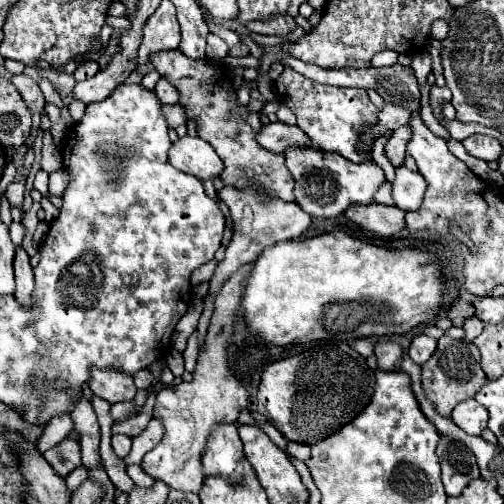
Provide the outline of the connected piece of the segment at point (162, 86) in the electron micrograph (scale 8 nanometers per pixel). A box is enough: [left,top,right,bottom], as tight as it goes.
[155,78,179,104]

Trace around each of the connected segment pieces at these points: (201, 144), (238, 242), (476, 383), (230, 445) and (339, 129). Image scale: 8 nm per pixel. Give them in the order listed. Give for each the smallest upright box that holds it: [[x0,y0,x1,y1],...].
[[169,136,225,180],[211,186,311,298],[421,336,487,416],[203,424,243,482],[275,68,379,164]]

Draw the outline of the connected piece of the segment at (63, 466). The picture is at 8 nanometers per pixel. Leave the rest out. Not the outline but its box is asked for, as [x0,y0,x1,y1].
[43,438,81,478]

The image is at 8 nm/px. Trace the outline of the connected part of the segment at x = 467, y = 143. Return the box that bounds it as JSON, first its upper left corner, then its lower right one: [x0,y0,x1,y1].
[463,134,503,162]

